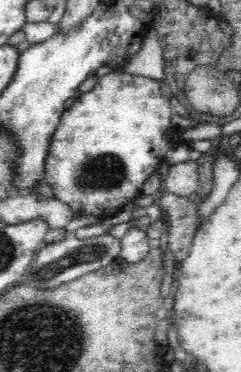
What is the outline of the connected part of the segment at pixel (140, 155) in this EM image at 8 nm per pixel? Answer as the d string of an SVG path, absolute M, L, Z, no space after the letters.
M109 72L107 75L103 76L96 86L90 91L79 96L73 100L77 101L73 107L62 113L61 119L58 122L58 126L54 129L53 135L49 141L49 151L45 159L43 178L45 178L45 183L53 191L54 197L59 201L69 205L72 211L81 211L83 215L97 215L97 217L107 218L115 213L120 206L129 204L137 196L141 195L141 187L143 183L157 172L160 165L165 161L165 155L171 151L171 149L176 148L181 145L189 146L183 138L183 131L178 127L174 127L171 123L174 111L170 105L170 101L167 101L161 94L161 86L158 81L151 79L149 77L143 77L140 75L131 75L125 72Z

